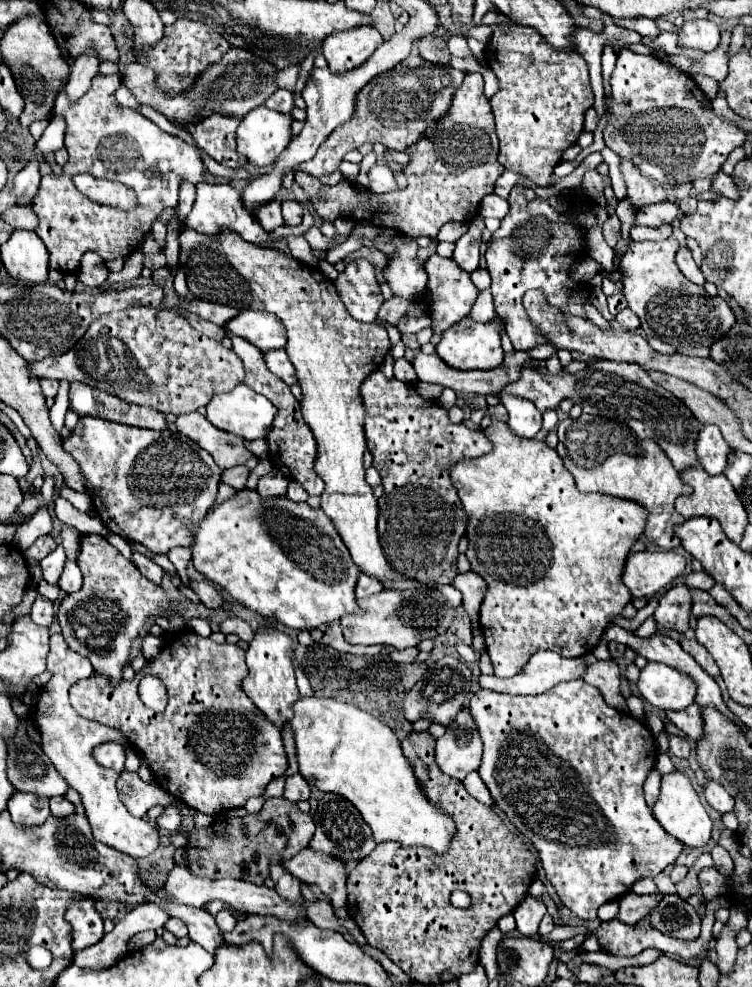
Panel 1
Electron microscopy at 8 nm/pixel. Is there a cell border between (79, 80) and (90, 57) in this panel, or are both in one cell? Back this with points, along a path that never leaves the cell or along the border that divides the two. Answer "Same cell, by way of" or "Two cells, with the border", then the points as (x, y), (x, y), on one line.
Same cell, by way of (87, 69)

